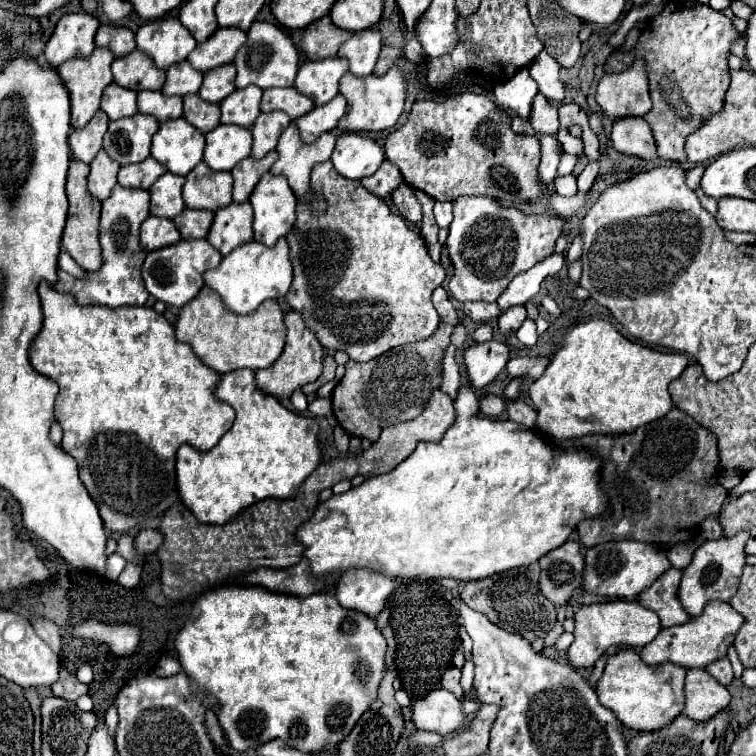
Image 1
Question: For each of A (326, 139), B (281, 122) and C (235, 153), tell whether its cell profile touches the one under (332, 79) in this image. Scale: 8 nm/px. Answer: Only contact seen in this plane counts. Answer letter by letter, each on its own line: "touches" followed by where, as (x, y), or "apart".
A: apart
B: apart
C: apart

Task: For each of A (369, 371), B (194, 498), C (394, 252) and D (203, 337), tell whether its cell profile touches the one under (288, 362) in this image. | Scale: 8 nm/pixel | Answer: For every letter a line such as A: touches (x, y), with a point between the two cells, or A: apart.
A: apart
B: touches (262, 389)
C: touches (310, 328)
D: touches (283, 346)

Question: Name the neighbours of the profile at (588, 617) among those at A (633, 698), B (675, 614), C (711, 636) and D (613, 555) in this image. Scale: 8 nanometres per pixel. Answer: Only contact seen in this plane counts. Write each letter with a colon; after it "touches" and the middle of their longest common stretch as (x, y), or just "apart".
A: touches (630, 646)
B: touches (652, 610)
C: touches (651, 640)
D: touches (623, 598)

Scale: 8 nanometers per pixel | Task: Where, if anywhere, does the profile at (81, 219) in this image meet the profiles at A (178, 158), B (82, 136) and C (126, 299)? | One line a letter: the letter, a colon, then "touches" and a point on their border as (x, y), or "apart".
A: apart
B: touches (81, 160)
C: touches (98, 241)

